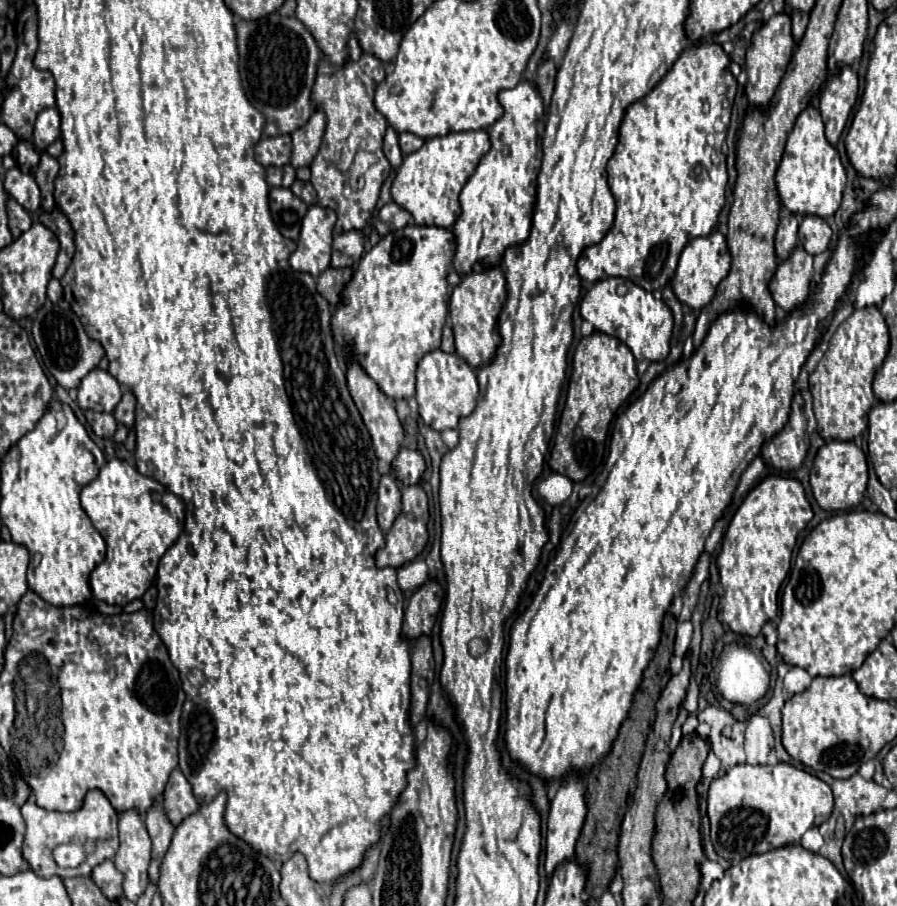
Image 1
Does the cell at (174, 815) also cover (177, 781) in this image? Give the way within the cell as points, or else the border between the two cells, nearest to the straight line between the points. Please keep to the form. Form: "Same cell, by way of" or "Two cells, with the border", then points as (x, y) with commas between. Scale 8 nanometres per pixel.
Same cell, by way of (173, 798)

